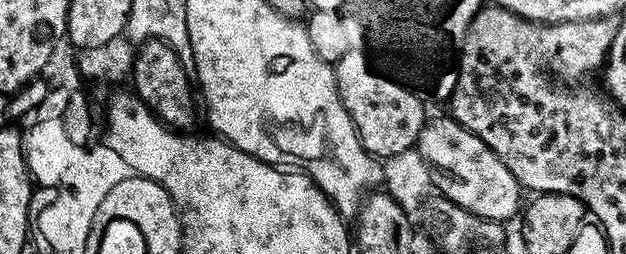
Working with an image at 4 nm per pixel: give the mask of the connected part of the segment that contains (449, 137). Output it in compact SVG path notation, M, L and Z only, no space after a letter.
M429 118L415 148L429 167L433 188L443 198L457 203L480 219L509 221L508 219L517 218L522 207L520 182L514 177L514 173L510 173L510 169L506 169L506 165L502 165L500 158L477 135L467 131L457 119Z

